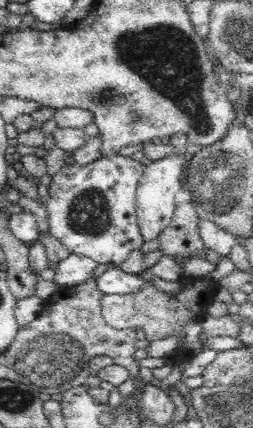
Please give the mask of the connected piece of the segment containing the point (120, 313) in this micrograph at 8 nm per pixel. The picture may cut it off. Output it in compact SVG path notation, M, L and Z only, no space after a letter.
M183 276L177 280L180 287L173 293L163 293L153 284L153 280L147 280L147 285L139 289L137 293L129 295L104 294L101 297L102 312L104 320L111 327L118 330L145 332L147 342L166 339L171 335L178 338L178 348L173 351L174 355L185 356L181 352L181 341L183 341L183 329L189 321L199 321L206 313L207 306L214 300L215 276L189 277Z

